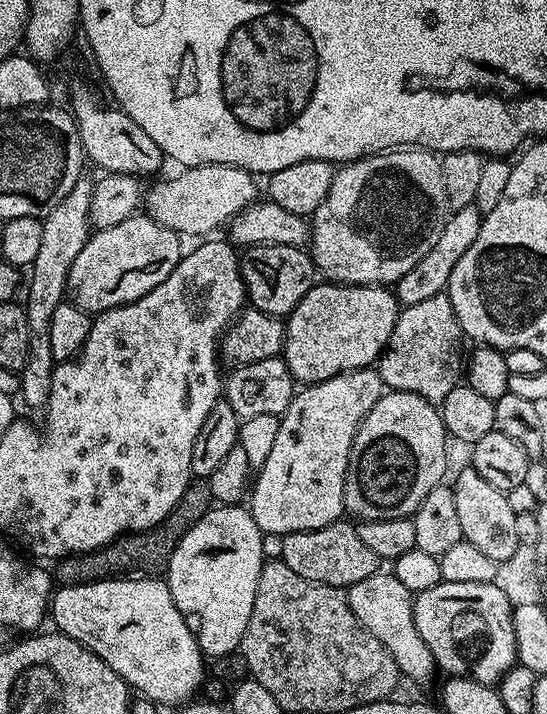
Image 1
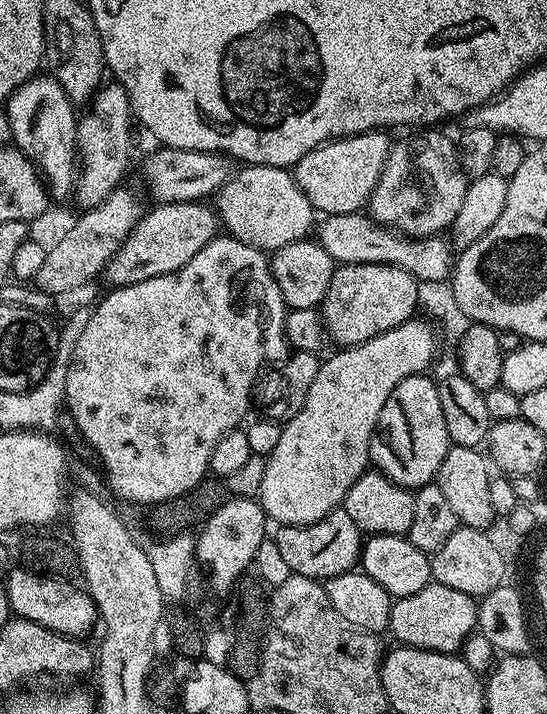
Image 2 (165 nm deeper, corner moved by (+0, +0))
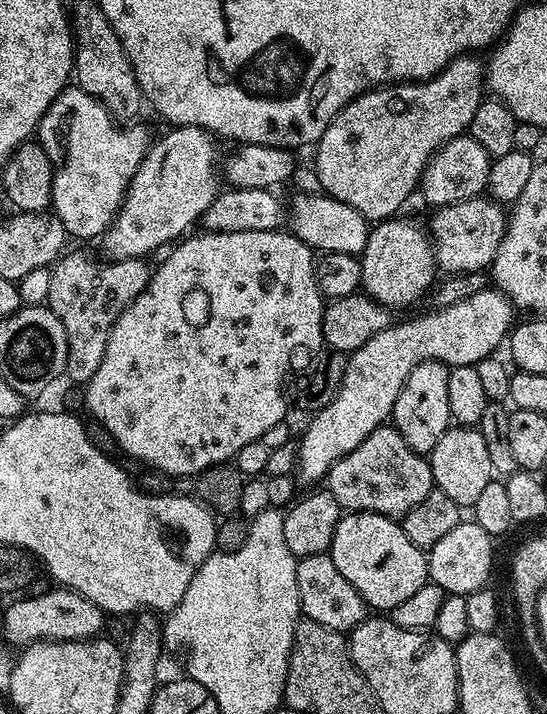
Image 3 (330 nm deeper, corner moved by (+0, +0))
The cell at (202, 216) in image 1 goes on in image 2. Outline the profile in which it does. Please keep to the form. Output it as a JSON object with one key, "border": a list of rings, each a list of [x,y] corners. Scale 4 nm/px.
{"border":[[[250,164],[233,171],[232,176],[215,192],[214,211],[219,223],[226,227],[227,235],[233,240],[241,240],[250,246],[259,248],[265,254],[271,254],[286,246],[290,242],[298,242],[305,239],[313,231],[314,209],[306,194],[296,185],[296,177],[289,169],[275,168],[265,164]]]}

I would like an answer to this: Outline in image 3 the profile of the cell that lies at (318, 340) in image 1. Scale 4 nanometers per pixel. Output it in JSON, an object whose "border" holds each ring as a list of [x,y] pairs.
{"border":[[[389,218],[373,223],[368,229],[366,246],[359,253],[360,261],[360,288],[372,299],[379,301],[386,308],[395,310],[416,303],[424,296],[424,291],[432,284],[432,279],[438,276],[436,252],[432,248],[431,235],[420,224],[412,220],[400,220],[401,218]]]}

